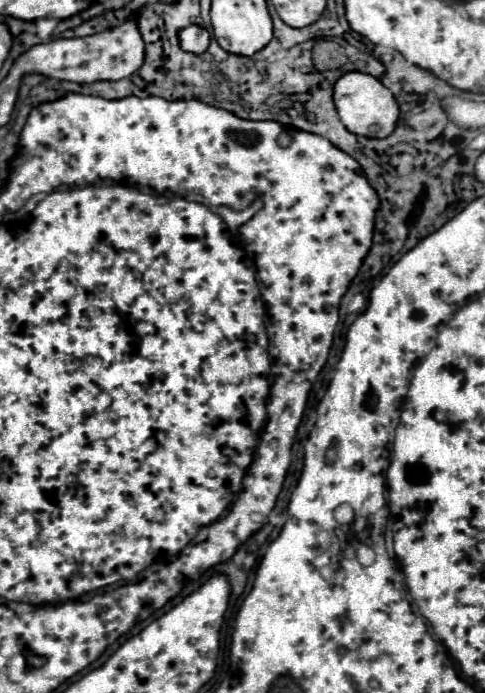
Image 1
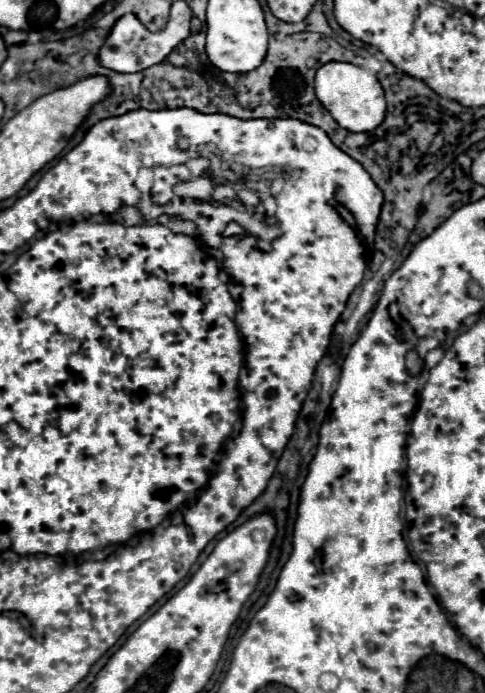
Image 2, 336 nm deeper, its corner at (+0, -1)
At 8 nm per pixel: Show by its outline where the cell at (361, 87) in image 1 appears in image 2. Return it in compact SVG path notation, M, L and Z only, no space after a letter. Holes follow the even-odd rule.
M327 62L315 74L317 100L331 112L339 126L351 132L375 130L385 118L385 96L375 74L347 62Z

